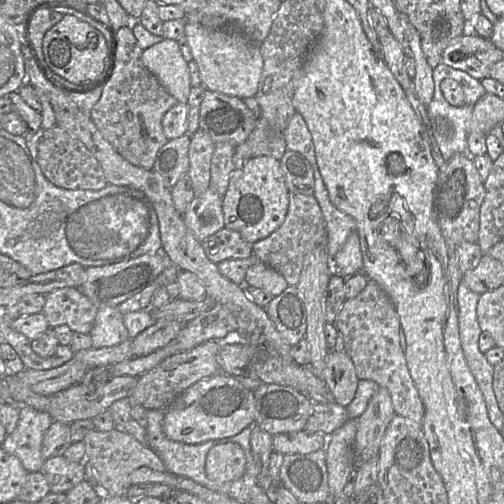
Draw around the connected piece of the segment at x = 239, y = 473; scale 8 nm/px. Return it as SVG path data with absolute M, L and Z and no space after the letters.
M236 443L214 446L208 453L205 465L207 477L216 483L239 479L243 476L245 468L245 453Z

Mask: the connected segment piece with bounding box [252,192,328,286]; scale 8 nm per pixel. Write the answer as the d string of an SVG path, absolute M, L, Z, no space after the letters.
M289 192L289 207L284 222L269 236L254 242L252 249L258 260L280 272L289 286L296 286L307 251L315 246L327 246L327 243L325 219L315 196Z

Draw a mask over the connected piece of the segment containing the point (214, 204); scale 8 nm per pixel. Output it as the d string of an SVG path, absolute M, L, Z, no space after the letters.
M208 188L192 200L183 214L185 224L199 241L225 227L222 200L223 196Z

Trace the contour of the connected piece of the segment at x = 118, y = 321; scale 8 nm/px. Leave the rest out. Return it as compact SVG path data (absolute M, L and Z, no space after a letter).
M110 306L99 308L89 336L94 348L117 346L130 339L123 314Z

